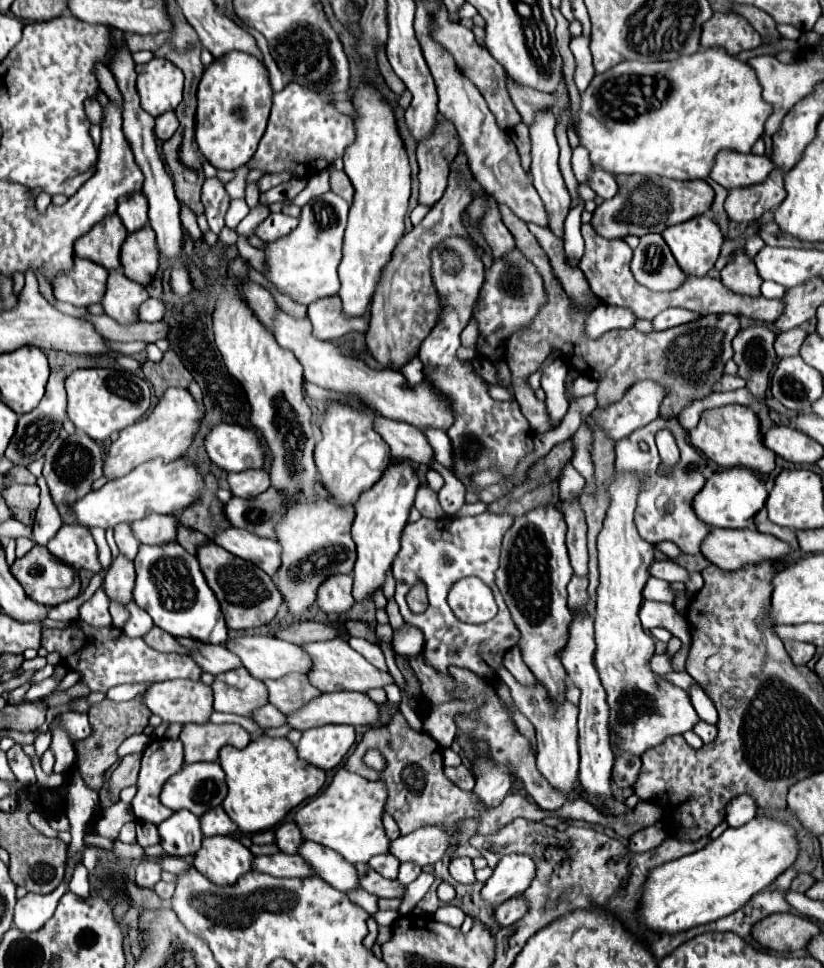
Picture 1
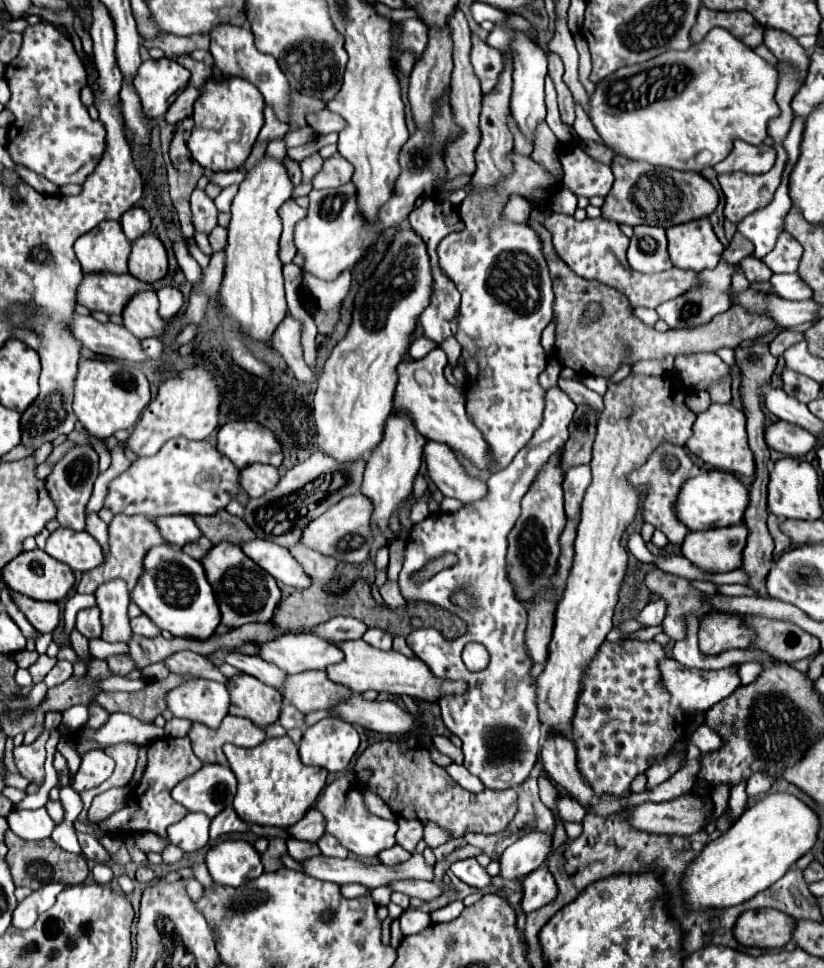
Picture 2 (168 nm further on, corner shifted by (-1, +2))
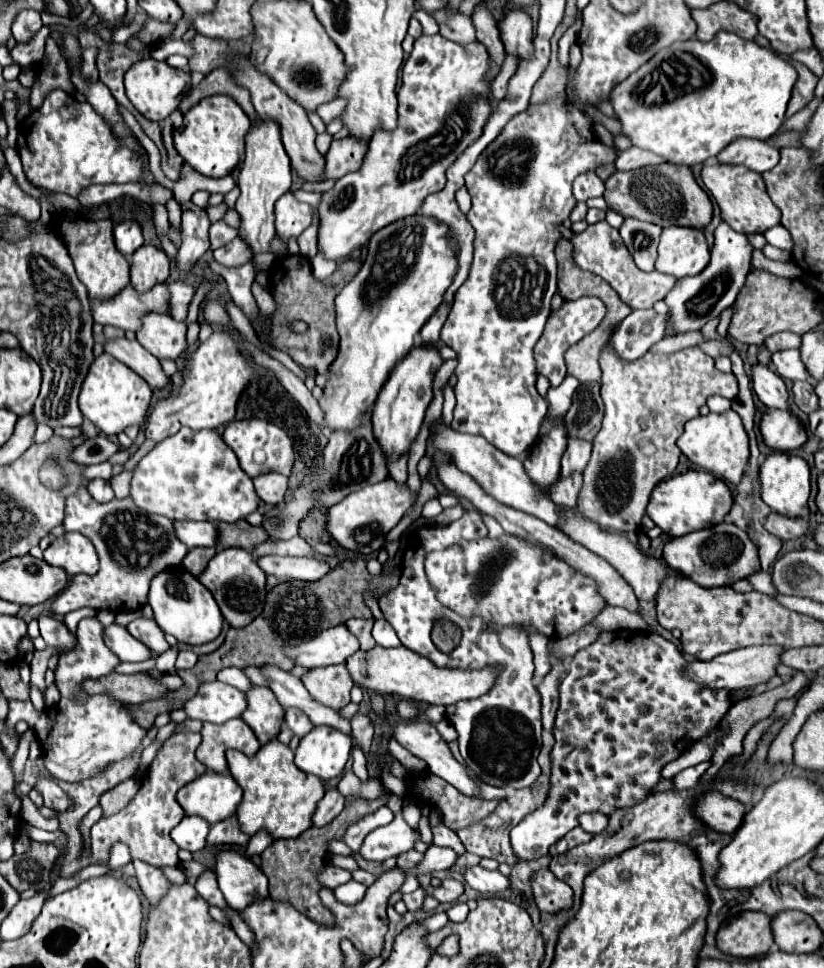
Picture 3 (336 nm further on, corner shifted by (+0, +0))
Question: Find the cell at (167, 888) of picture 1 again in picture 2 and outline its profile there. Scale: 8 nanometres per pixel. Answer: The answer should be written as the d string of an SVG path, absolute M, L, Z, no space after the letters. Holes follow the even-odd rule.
M182 879L184 881L184 889L186 889L186 893L188 893L188 897L194 901L194 899L198 899L198 897L202 897L202 885L196 881L196 879Z

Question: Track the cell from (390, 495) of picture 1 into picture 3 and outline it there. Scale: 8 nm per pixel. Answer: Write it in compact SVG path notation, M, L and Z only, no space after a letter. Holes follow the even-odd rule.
M417 345L409 351L409 355L405 355L405 359L401 359L391 369L373 405L373 431L387 459L397 457L399 453L407 453L411 447L411 441L417 437L425 417L425 409L433 401L433 377L435 377L435 371L441 367L441 363L443 359L439 355L439 347Z

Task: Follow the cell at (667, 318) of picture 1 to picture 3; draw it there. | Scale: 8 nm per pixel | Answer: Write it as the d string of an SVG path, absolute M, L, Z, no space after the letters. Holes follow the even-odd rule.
M721 221L715 229L715 245L711 249L709 267L705 267L705 271L699 275L679 279L673 291L669 291L665 297L665 303L669 305L669 321L677 333L701 329L707 321L715 319L723 309L735 303L735 297L751 271L751 253L753 245L749 243L747 235L733 231L725 221Z

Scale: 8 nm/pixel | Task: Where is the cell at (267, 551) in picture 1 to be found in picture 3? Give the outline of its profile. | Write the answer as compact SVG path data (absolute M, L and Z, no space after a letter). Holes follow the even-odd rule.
M261 557L259 567L267 575L275 575L279 579L301 579L301 581L317 581L321 579L331 567L329 563L317 557Z

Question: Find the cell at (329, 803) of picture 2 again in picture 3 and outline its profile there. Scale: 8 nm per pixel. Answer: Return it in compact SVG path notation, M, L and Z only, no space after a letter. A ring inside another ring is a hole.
M391 794L387 806L395 814L393 821L369 833L359 851L369 861L385 861L389 857L399 857L401 853L411 851L419 841L419 833L409 827L402 817L402 798Z

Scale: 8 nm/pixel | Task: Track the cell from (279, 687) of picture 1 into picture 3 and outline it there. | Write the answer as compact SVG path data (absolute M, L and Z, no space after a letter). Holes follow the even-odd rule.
M345 663L311 669L301 681L313 699L333 709L343 709L351 701L349 691L355 685Z

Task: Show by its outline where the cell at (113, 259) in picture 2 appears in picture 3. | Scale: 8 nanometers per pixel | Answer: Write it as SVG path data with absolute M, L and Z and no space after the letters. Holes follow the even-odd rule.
M61 217L57 231L61 235L61 239L65 241L69 255L73 259L75 271L79 281L87 287L89 299L111 299L115 297L119 291L123 291L125 285L129 285L129 263L125 261L125 257L117 251L115 241L113 241L113 221L105 219L105 221L85 221L81 217L69 219L69 217Z

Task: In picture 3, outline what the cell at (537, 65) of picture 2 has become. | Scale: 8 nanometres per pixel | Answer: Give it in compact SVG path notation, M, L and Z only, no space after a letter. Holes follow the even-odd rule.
M511 9L503 23L499 23L501 41L505 49L517 57L527 57L533 51L533 21L527 11Z

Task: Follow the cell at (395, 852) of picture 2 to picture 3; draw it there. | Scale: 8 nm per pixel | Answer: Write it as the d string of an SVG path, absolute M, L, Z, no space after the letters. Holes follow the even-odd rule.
M409 851L409 853L405 853L405 855L399 855L397 857L397 867L401 867L401 869L413 869L417 863L421 863L421 859L423 859L423 853L419 853L419 851Z

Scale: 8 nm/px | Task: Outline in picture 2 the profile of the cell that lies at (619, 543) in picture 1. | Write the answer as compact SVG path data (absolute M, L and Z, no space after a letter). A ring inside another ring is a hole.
M662 659L658 663L658 667L662 673L662 687L670 693L670 701L678 709L682 709L686 715L712 709L716 703L720 703L724 697L728 697L740 685L740 679L734 673L734 667L720 669L720 671L700 671L700 669L688 669L674 659L672 661Z

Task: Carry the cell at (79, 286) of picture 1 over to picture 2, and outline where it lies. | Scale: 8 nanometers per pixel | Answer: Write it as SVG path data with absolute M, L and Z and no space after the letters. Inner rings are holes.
M86 273L76 289L76 299L90 311L120 315L122 305L126 305L138 289L152 289L152 285L134 279L130 273Z

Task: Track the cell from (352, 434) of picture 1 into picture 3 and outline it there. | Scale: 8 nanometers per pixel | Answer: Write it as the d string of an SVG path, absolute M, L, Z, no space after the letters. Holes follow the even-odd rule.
M409 215L409 219L399 219L389 227L383 227L369 239L367 259L359 273L341 289L335 299L337 309L337 329L341 335L339 355L329 367L329 381L323 389L319 405L325 413L325 425L331 431L351 431L361 425L361 415L375 403L379 387L385 383L389 369L403 359L415 345L415 337L421 327L429 321L435 309L441 305L447 287L453 283L457 273L457 243L453 241L449 227L433 217Z

